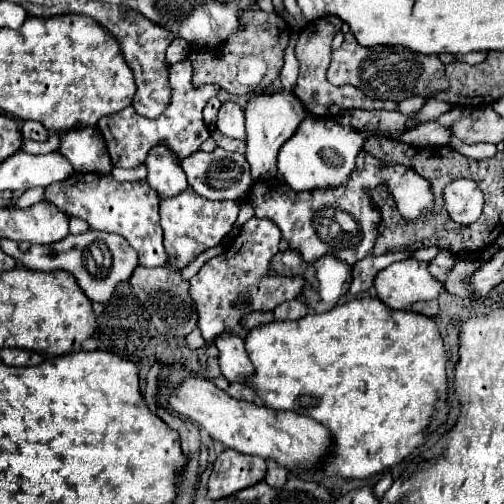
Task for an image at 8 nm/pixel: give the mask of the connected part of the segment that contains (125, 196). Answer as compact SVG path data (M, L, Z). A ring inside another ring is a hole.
M73 174L65 182L47 186L43 198L67 214L85 220L93 230L123 236L137 250L141 266L155 268L167 264L167 254L163 250L163 230L159 224L159 194L147 184L147 180L121 184L111 174Z

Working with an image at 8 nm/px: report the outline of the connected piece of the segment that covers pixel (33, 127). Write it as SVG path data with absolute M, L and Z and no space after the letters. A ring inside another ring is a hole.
M33 120L23 122L21 132L23 132L23 138L31 138L31 140L45 140L49 136L49 130L45 130L41 122L33 122Z

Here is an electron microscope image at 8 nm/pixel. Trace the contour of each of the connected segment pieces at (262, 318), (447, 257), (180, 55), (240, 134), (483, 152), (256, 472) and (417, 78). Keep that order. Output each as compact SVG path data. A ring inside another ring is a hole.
M251 312L247 318L241 318L241 326L245 330L251 330L259 324L265 324L265 322L271 322L273 320L273 314L271 312Z
M441 250L431 262L429 262L429 272L433 276L437 276L441 282L445 282L445 276L447 276L447 270L455 264L455 256L449 254L447 250Z
M175 38L171 44L169 44L169 48L167 48L167 64L171 66L171 64L175 64L175 62L179 62L179 60L185 60L187 58L187 54L189 54L189 44L183 40L183 38Z
M225 102L219 110L217 118L217 128L221 134L229 138L239 138L245 140L245 120L243 120L243 108L235 102Z
M457 138L451 140L451 148L455 148L463 156L469 156L469 158L475 158L475 160L487 160L487 158L493 158L497 154L497 148L495 146L489 146L489 144L469 146L469 144L457 142Z
M233 448L223 450L217 460L215 468L211 472L211 480L207 484L207 498L219 500L233 492L239 492L243 488L249 488L261 482L265 476L265 460L259 456L243 454Z
M345 34L345 42L341 48L333 50L331 66L327 70L327 80L331 84L353 84L357 88L375 88L375 96L383 100L403 100L413 94L423 94L431 98L433 90L445 88L445 66L437 54L419 54L405 46L361 46L355 36Z

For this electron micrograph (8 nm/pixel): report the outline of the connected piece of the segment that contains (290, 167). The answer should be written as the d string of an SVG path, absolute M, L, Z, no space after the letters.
M307 116L293 138L285 142L279 150L277 158L277 172L279 178L285 180L293 190L315 190L325 186L339 186L345 182L349 172L355 166L355 156L363 148L363 142L371 134L357 132L353 128L341 126L335 118L321 118L321 116Z

